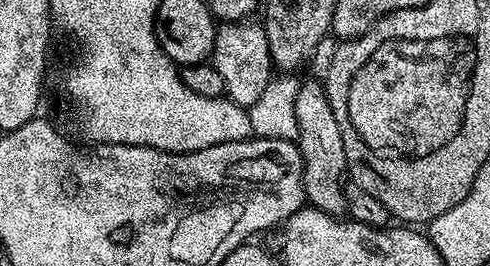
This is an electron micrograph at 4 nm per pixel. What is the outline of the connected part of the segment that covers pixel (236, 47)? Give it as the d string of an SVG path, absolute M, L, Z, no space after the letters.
M254 22L222 23L215 30L214 50L212 52L212 66L218 70L220 77L224 77L225 98L237 107L247 109L259 100L265 86L272 78L266 29L261 22Z

